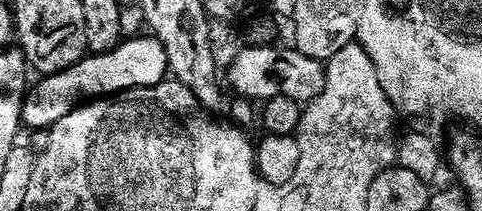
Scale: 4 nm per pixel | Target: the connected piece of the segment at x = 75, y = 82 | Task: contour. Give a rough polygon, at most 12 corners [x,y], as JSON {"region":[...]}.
{"region":[[153,35],[43,78],[23,107],[49,130],[83,103],[167,80]]}

